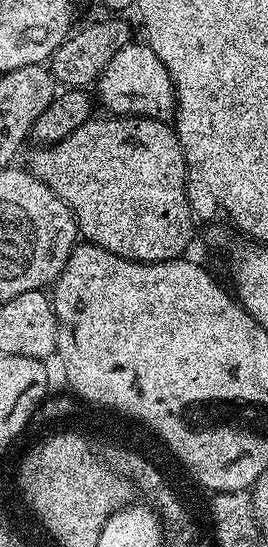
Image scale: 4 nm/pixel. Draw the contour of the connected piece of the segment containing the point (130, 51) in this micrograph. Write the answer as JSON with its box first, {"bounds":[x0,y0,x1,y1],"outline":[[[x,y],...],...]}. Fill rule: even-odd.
{"bounds":[97,43,175,119],"outline":[[[132,43],[121,47],[105,67],[97,82],[99,97],[108,114],[117,117],[154,117],[167,119],[175,111],[175,88],[165,63],[146,43]]]}

